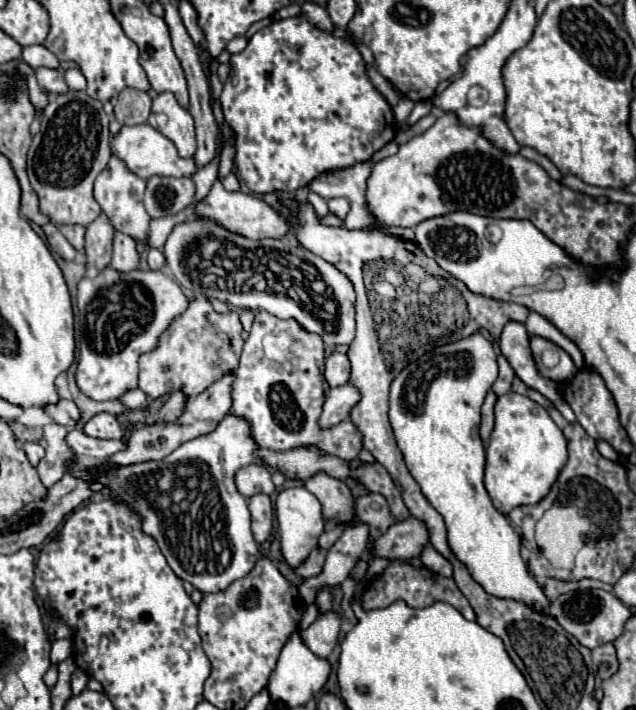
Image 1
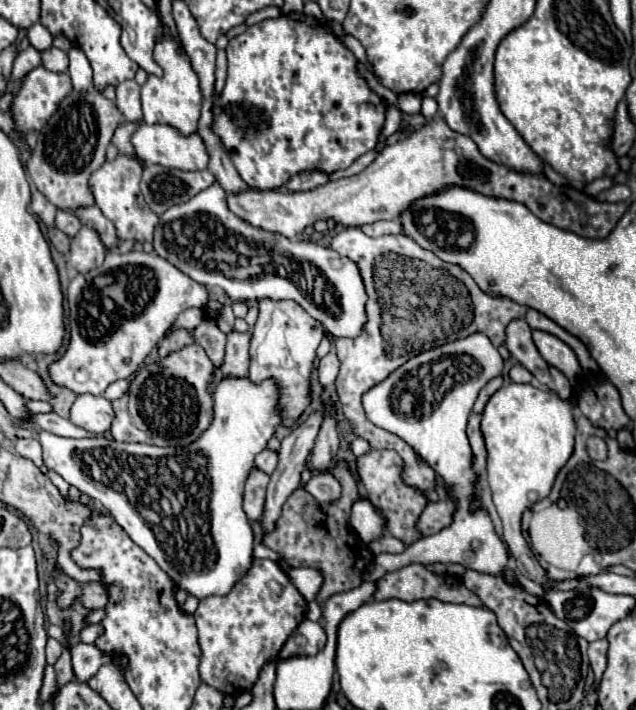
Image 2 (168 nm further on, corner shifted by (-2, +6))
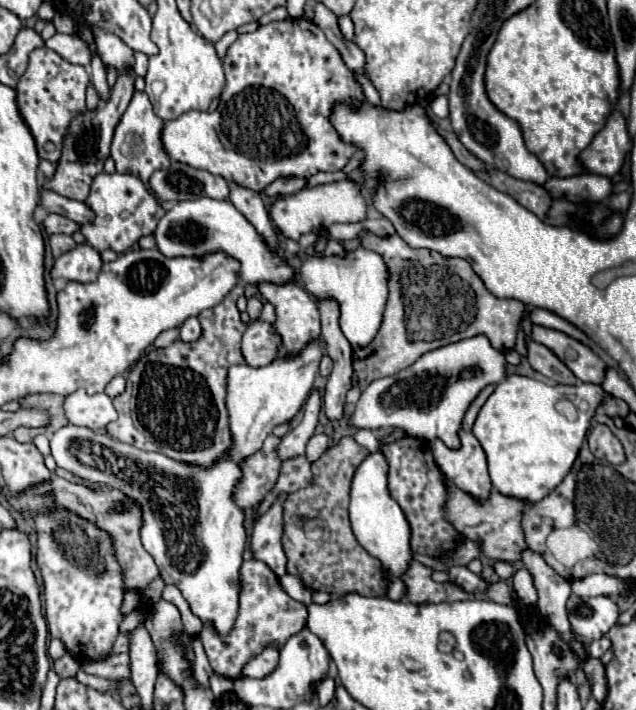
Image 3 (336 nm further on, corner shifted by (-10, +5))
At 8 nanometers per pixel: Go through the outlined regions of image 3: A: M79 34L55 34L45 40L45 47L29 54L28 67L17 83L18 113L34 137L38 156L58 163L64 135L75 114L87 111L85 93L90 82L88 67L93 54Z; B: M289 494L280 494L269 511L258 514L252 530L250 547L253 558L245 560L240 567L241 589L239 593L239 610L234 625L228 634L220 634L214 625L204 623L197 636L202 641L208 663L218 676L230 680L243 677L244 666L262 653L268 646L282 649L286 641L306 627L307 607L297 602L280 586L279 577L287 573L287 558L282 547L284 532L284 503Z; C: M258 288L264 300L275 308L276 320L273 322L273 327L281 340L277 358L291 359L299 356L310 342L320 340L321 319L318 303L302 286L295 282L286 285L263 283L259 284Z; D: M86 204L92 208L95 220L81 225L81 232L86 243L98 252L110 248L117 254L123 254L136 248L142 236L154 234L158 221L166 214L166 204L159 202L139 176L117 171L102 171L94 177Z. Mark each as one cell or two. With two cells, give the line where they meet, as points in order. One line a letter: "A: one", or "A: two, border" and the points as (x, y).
A: two, border (45, 47), (53, 49), (71, 63), (84, 65), (87, 68)
B: two, border (253, 558), (264, 562), (279, 576)
C: one
D: one

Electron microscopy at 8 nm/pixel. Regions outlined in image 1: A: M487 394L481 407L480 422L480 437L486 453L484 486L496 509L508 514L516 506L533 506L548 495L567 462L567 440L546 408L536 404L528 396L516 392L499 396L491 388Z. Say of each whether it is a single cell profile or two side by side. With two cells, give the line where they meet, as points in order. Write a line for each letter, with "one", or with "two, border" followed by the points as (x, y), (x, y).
A: two, border (499, 396), (494, 405), (494, 422), (485, 446)

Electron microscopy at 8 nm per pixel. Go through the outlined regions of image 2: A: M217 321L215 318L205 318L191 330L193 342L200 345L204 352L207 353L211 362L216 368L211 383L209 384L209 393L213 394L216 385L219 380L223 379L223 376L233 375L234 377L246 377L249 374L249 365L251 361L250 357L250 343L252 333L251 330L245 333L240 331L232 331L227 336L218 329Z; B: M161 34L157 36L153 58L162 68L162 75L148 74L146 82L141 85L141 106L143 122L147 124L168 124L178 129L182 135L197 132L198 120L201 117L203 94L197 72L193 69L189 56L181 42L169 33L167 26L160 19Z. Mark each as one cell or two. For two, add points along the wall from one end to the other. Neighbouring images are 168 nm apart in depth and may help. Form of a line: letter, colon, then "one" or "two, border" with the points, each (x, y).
A: two, border (226, 336), (223, 362), (216, 369)
B: one

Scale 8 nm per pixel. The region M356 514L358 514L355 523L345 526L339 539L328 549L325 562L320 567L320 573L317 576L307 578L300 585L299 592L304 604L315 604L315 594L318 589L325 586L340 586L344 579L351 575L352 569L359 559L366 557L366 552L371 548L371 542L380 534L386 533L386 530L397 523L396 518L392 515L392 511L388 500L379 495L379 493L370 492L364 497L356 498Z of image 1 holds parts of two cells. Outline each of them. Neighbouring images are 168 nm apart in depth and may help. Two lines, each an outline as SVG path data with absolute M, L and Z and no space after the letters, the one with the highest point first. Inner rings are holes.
M370 492L364 497L356 498L357 520L368 523L370 527L369 543L367 548L371 548L371 542L380 534L386 533L386 530L397 523L388 500L379 495L379 493Z
M364 521L345 526L339 539L328 549L325 562L317 576L307 578L299 592L304 604L315 604L315 594L325 586L340 586L351 575L359 559L366 557L370 527Z

